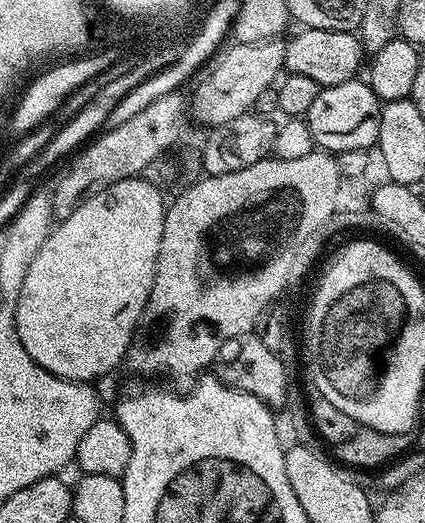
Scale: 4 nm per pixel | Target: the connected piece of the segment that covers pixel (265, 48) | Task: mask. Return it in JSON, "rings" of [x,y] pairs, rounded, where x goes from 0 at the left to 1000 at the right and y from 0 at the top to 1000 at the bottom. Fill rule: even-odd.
{"rings":[[[666,75],[621,76],[612,84],[548,82],[546,94],[508,122],[508,132],[480,153],[461,191],[461,222],[487,241],[529,237],[595,212],[612,182],[642,166],[671,136]]]}

